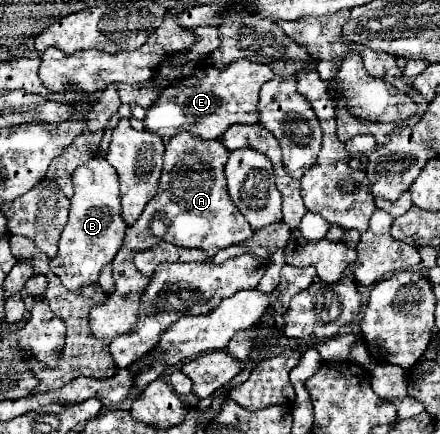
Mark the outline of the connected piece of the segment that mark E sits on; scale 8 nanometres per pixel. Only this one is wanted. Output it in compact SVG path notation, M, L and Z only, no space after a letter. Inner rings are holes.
M247 59L235 61L235 65L229 65L223 71L201 67L193 77L177 81L163 89L157 103L153 103L147 109L145 117L145 129L151 133L157 133L161 139L171 139L179 131L195 133L195 137L209 139L221 139L225 129L229 129L235 123L257 123L259 111L257 111L257 97L259 89L265 81L269 81L275 73L269 65L251 63Z

